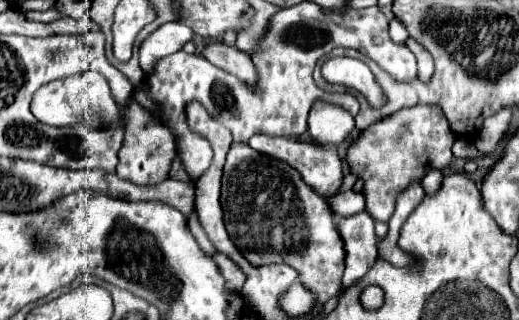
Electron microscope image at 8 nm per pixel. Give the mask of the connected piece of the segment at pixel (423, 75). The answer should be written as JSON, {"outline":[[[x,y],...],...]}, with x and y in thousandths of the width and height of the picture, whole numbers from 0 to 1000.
{"outline":[[[794,116],[782,122],[782,147],[786,147],[786,153],[802,172],[802,184],[805,184],[805,241],[809,241],[813,253],[825,253],[829,234],[832,234],[832,222],[836,222],[832,172],[829,172],[805,128],[798,128]]]}

